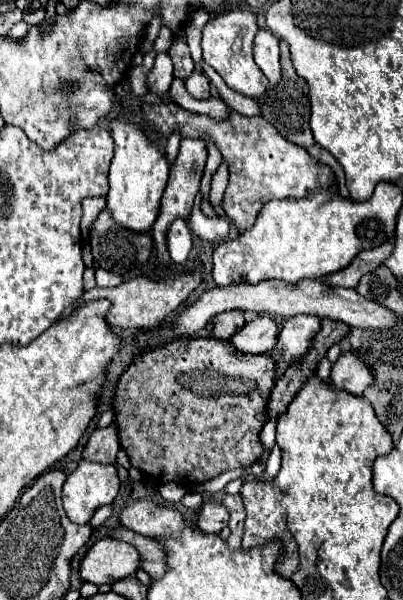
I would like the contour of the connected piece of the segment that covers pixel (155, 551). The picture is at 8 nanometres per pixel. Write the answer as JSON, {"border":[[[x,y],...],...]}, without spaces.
{"border":[[[120,527],[116,531],[112,531],[114,539],[122,539],[130,545],[134,545],[140,555],[142,555],[142,569],[152,577],[152,579],[160,579],[166,571],[166,555],[164,555],[164,549],[160,547],[160,543],[156,543],[156,539],[148,539],[148,537],[142,537],[126,527]]]}

